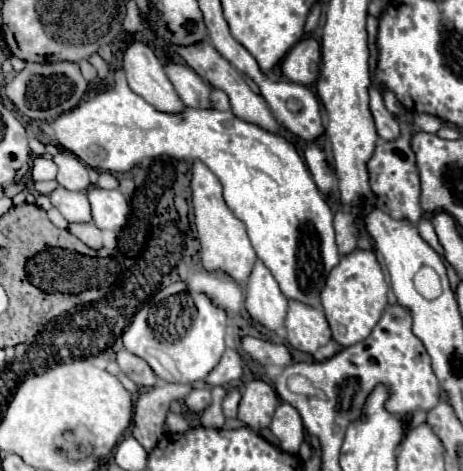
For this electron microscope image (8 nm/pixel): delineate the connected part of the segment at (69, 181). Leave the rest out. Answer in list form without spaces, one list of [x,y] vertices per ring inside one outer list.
[[[56,154],[54,162],[58,164],[58,176],[56,182],[64,186],[66,190],[88,190],[90,178],[88,168],[84,162],[80,162],[76,156],[64,156]]]

